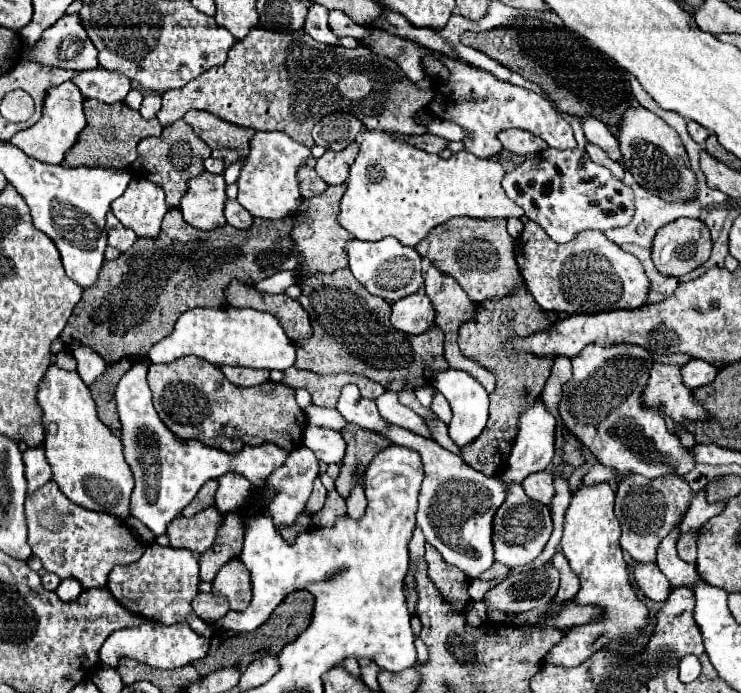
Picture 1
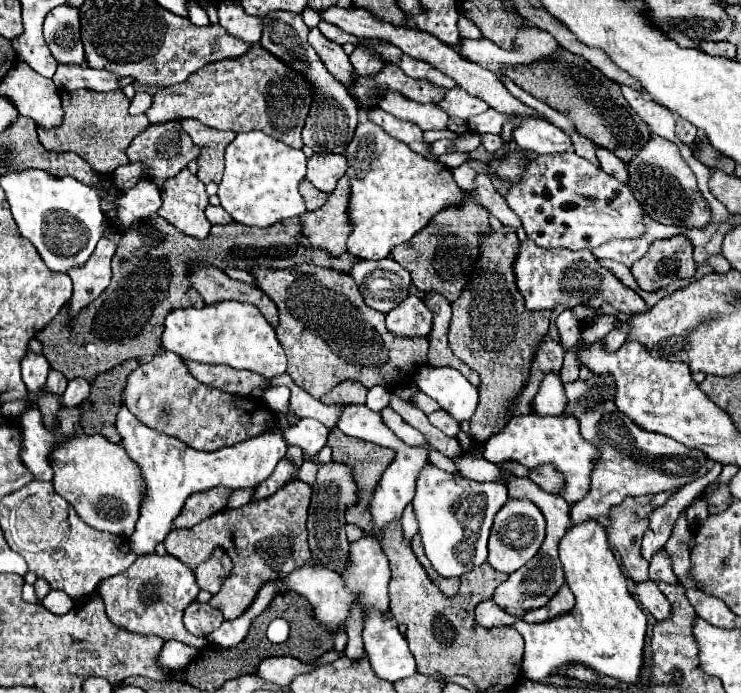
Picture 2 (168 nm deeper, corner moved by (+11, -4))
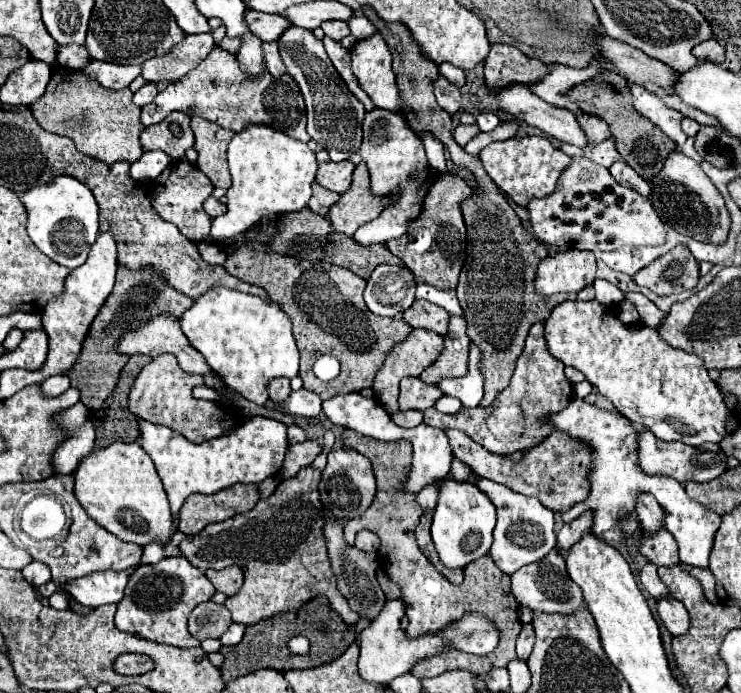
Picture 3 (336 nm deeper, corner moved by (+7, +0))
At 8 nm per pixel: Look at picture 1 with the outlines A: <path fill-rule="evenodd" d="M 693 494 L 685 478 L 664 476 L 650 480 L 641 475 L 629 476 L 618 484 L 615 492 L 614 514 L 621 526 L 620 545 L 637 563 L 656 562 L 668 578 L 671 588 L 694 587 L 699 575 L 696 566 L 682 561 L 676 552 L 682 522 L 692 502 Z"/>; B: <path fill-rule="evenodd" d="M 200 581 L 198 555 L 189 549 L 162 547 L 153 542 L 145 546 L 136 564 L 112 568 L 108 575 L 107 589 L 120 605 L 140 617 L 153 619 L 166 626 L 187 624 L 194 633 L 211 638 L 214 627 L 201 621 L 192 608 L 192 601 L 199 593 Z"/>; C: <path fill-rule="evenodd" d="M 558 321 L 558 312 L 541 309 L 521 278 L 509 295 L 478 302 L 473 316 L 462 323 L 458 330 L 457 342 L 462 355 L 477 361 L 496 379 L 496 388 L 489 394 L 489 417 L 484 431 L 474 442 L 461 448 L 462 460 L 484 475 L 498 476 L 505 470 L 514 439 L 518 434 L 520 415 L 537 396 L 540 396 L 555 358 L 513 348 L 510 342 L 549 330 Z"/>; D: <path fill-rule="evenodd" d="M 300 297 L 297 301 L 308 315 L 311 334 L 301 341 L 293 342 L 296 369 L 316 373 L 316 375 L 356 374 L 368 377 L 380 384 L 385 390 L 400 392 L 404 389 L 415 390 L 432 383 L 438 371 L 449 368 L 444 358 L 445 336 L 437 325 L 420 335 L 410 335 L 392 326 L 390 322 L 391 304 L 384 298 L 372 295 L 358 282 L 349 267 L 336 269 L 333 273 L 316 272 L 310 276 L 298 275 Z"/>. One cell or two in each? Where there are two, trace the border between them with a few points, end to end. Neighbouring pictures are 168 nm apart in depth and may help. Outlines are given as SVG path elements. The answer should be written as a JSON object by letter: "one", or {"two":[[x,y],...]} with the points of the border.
{"A":{"two":[[678,523],[659,543],[655,561]]},"B":"one","C":"one","D":"one"}

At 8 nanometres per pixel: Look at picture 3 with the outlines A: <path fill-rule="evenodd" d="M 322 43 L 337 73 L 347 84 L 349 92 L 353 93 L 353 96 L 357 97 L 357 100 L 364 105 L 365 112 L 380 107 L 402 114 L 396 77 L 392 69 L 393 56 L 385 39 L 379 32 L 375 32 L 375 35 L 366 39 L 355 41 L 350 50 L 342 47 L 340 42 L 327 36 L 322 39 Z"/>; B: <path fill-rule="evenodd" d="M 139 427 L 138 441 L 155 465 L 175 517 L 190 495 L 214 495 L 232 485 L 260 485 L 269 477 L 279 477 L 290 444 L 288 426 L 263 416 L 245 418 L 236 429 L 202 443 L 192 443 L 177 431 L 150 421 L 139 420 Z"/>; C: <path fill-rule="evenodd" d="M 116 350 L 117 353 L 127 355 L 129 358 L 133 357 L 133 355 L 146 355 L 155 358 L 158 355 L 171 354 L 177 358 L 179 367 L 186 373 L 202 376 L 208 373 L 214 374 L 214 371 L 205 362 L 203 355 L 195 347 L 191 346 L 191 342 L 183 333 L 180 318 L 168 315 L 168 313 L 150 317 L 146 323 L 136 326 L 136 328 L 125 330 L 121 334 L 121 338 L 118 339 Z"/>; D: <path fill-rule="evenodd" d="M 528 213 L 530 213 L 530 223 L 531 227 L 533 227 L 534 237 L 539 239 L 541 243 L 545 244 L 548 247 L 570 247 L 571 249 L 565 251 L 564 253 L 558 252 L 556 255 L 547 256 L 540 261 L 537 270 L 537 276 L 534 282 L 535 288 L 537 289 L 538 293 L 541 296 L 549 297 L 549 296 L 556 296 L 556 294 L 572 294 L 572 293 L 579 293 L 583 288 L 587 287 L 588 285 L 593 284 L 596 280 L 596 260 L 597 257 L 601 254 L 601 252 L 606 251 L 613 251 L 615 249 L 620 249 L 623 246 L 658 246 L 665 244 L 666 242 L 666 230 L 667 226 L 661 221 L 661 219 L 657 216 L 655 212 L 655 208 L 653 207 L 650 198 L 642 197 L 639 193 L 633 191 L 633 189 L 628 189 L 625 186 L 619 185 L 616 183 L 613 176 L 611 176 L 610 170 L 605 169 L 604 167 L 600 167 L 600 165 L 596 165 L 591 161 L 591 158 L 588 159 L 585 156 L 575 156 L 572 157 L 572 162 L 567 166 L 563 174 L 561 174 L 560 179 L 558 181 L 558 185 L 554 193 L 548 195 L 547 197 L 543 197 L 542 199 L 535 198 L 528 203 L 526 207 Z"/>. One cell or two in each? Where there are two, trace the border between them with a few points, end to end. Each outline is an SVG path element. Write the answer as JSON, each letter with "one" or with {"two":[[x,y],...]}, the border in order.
{"A":{"two":[[350,50],[350,71],[356,79],[358,86],[375,106]]},"B":"one","C":"one","D":{"two":[[571,248],[590,250],[598,255]]}}

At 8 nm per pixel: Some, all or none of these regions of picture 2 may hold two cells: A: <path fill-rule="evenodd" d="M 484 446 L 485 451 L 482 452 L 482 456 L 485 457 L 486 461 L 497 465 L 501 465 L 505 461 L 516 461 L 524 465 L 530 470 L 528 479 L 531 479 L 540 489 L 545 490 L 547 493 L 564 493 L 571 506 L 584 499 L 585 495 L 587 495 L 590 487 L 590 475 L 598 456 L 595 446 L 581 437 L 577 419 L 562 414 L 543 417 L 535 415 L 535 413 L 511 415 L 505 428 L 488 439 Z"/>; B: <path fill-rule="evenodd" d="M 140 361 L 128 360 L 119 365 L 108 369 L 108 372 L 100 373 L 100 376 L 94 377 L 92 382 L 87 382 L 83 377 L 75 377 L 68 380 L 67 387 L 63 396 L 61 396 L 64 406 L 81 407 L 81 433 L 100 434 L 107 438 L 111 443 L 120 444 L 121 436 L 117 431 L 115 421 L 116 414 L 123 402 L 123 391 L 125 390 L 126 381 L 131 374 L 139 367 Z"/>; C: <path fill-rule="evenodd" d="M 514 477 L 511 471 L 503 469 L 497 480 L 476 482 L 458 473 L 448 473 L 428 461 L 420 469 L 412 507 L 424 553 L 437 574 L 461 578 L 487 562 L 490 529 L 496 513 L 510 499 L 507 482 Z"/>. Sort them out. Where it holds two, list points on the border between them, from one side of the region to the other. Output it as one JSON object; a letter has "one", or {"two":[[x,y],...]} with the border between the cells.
{"A":{"two":[[529,469],[543,464],[551,464],[564,479],[564,493]]},"B":{"two":[[90,382],[89,394],[80,404]]},"C":"one"}

